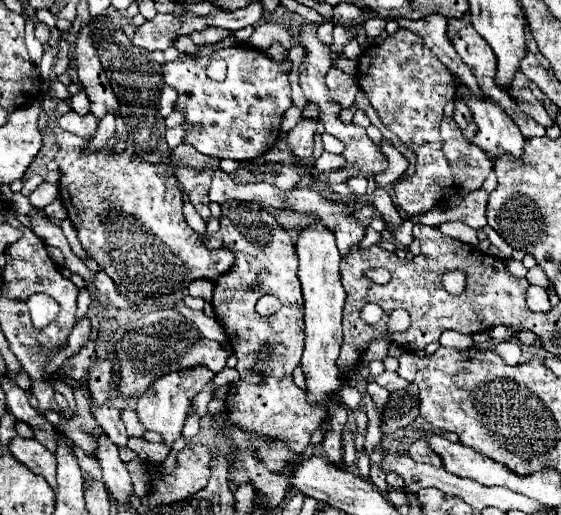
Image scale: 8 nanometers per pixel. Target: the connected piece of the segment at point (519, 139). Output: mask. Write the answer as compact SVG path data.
M460 90L460 92L468 96L468 106L478 126L472 144L478 146L482 152L490 154L492 158L498 156L522 158L526 140L520 134L518 126L512 122L512 118L492 100L482 102L470 90Z

